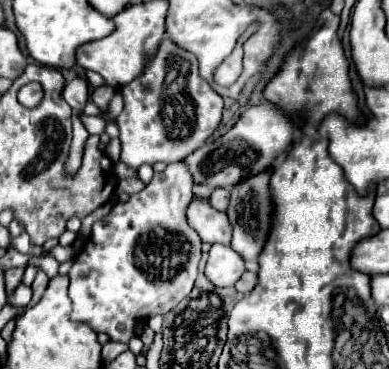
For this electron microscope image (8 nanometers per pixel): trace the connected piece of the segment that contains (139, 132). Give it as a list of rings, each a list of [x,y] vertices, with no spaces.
[[[169,39],[159,43],[155,59],[147,63],[147,71],[119,89],[119,93],[125,103],[117,117],[121,129],[121,161],[133,171],[145,163],[175,163],[185,159],[199,149],[221,123],[223,97],[199,77],[195,55],[183,51]]]

